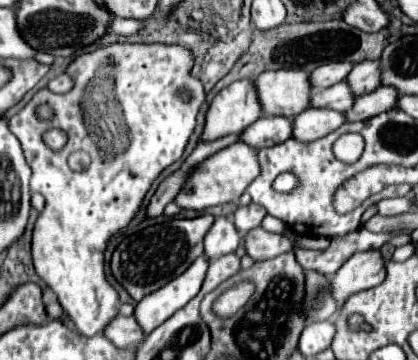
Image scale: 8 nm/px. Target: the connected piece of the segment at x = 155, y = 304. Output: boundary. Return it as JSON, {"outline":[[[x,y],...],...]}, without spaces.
{"outline":[[[200,255],[198,261],[194,261],[194,265],[186,269],[186,273],[182,273],[182,277],[176,277],[174,281],[170,281],[170,285],[158,289],[158,293],[150,293],[150,297],[144,297],[136,305],[134,317],[138,319],[146,335],[198,295],[206,269],[208,261]]]}

